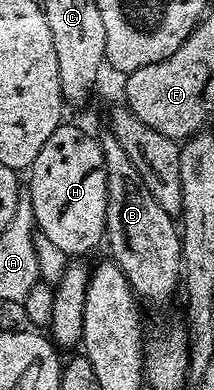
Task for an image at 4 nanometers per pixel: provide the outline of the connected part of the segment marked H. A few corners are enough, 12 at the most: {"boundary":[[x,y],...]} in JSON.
{"boundary":[[62,124],[26,180],[34,226],[68,256],[105,241],[99,141]]}

